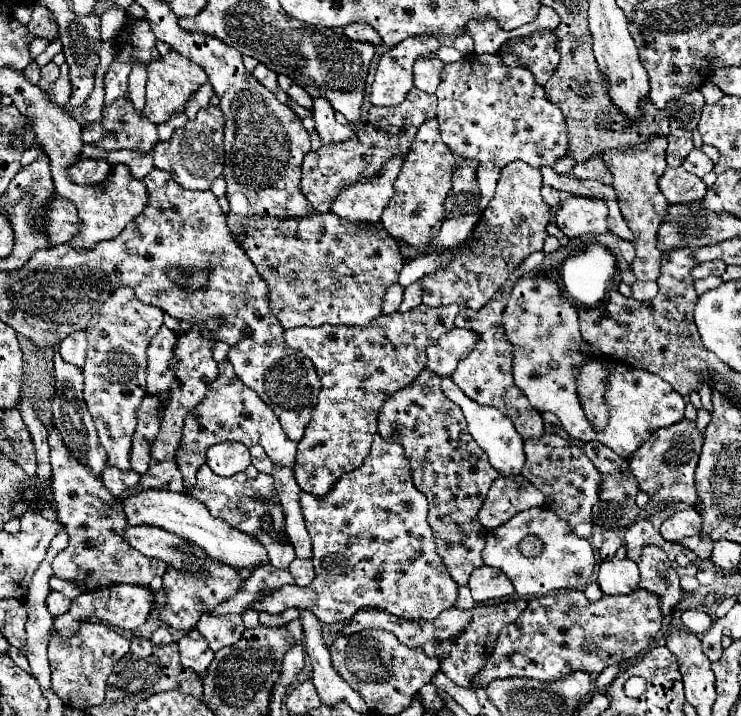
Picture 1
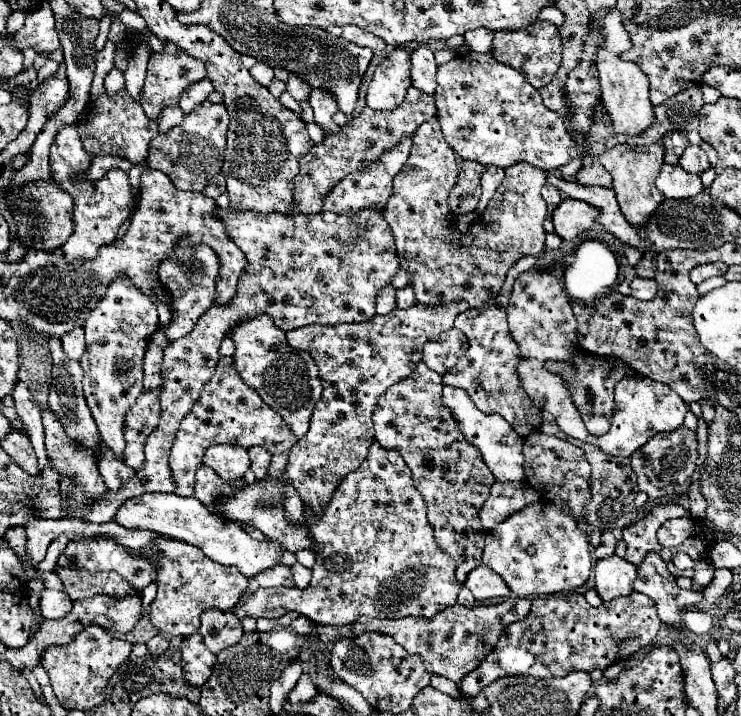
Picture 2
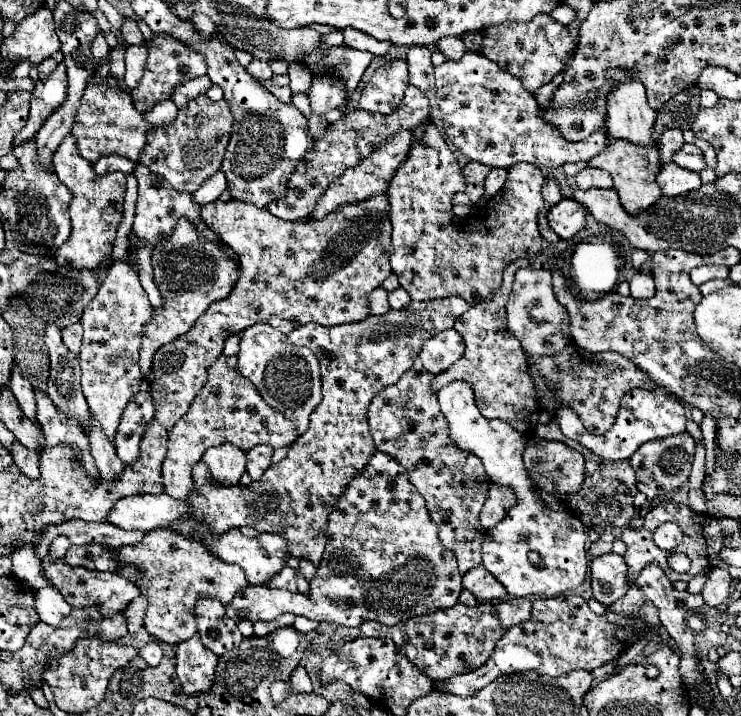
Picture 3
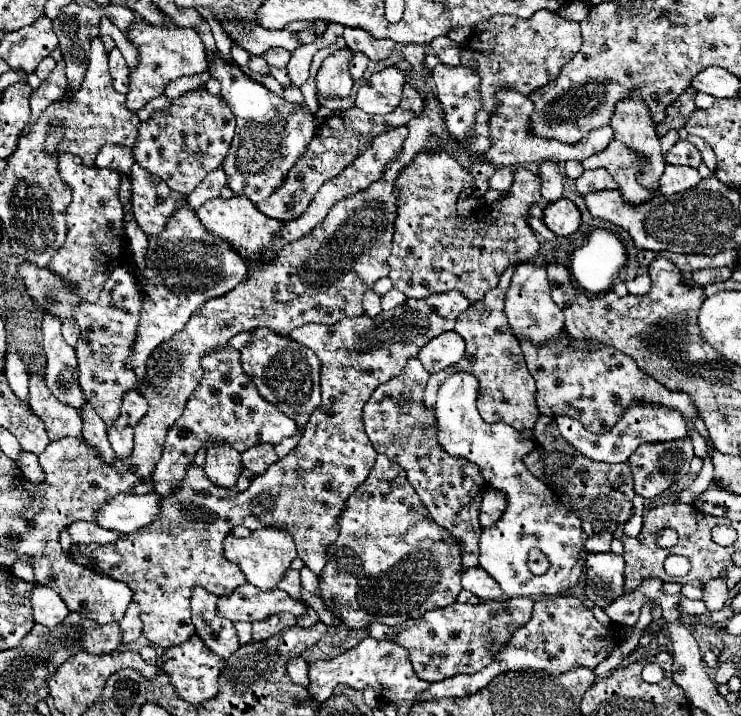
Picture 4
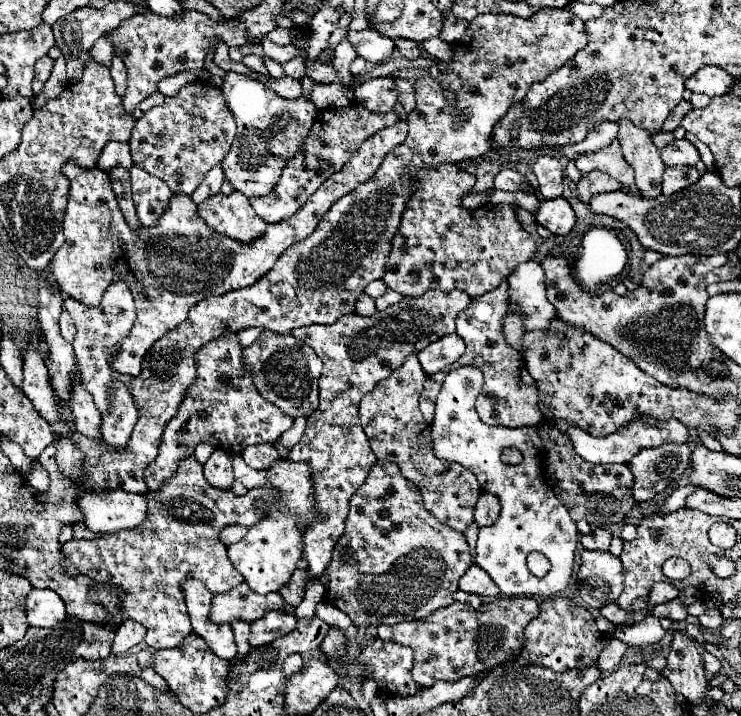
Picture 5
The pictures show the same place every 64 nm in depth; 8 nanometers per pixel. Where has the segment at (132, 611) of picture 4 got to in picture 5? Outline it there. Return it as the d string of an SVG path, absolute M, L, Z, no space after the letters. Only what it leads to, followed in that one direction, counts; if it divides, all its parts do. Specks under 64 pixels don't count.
M134 620L122 622L116 630L116 636L114 636L112 656L120 656L120 654L128 652L136 644L140 644L144 640L144 636L146 636L146 628L140 622L134 622Z

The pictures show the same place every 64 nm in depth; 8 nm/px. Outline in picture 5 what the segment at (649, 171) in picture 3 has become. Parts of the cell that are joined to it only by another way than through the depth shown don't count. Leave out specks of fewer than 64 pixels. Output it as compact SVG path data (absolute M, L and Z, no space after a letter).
M617 139L602 150L588 152L584 156L576 156L574 164L582 174L588 174L592 170L600 170L600 172L616 178L618 182L626 184L628 192L638 194L638 188L634 186L634 172L628 166L628 162L624 160L622 148L620 148L620 142Z

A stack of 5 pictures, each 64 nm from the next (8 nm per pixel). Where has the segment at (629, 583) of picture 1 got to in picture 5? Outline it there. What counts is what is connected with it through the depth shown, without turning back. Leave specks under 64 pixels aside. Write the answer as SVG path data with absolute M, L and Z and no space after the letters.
M580 552L582 564L578 570L578 586L590 590L592 598L598 600L602 606L612 604L618 600L624 588L622 564L610 552Z

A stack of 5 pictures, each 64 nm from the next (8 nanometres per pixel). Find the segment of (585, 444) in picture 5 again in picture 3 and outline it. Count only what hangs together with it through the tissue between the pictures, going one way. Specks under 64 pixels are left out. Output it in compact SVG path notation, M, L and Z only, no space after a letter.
M662 388L662 392L660 390L658 392L648 392L648 390L628 392L622 400L622 406L620 406L614 426L608 432L604 432L602 436L590 434L584 428L582 420L576 416L576 412L566 406L554 410L554 416L556 416L556 422L566 438L580 442L592 454L602 456L606 460L628 460L644 442L666 438L666 436L676 436L686 430L686 414L684 414L682 404L676 398L672 398L670 394L666 394L664 388Z

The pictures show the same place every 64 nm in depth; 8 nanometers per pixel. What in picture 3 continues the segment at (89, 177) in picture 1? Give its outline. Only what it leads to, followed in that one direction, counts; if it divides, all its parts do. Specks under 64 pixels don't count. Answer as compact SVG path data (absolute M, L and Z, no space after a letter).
M104 154L100 156L100 160L94 164L96 174L106 174L106 172L122 172L122 174L130 174L134 170L134 162L120 156L120 154Z

